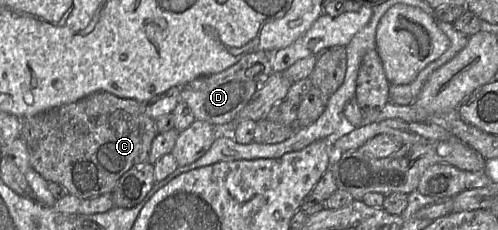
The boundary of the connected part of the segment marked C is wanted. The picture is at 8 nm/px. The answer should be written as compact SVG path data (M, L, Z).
M96 92L73 103L20 118L20 139L25 142L31 167L47 182L62 185L68 194L81 200L112 194L120 177L132 167L148 163L156 123L147 114L147 104Z

